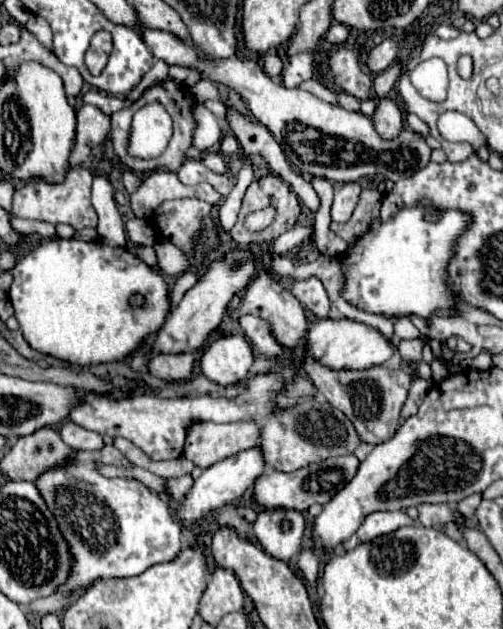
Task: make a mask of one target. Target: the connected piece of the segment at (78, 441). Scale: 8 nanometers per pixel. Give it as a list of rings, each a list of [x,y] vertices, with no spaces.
[[[67,419],[61,425],[59,433],[61,433],[61,439],[75,451],[77,449],[99,449],[99,447],[103,447],[103,439],[101,439],[99,433],[89,431],[85,427],[73,423],[71,419]]]

